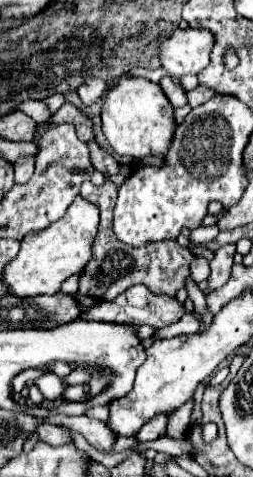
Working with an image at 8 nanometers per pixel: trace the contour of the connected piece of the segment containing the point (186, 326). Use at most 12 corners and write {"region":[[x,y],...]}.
{"region":[[185,313],[173,327],[157,329],[159,339],[197,333],[201,313]]}

